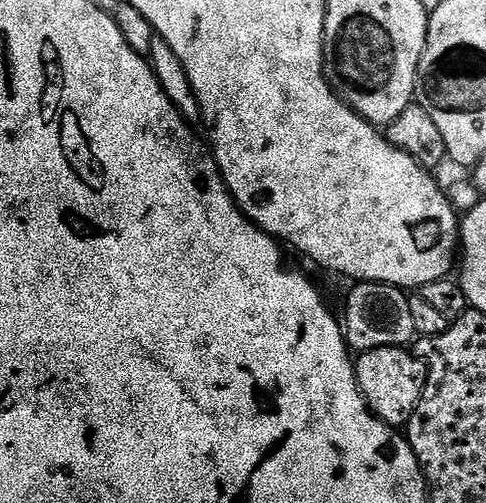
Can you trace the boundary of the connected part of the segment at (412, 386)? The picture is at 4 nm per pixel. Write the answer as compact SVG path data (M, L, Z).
M404 346L362 350L356 355L357 383L373 415L388 426L408 427L411 416L423 396L429 369L412 349Z

